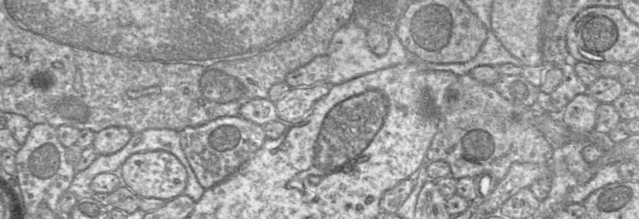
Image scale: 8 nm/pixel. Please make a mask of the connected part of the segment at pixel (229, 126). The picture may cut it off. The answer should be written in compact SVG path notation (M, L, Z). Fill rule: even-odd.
M224 116L179 132L182 149L198 182L206 190L236 172L266 140L263 126L241 116Z

